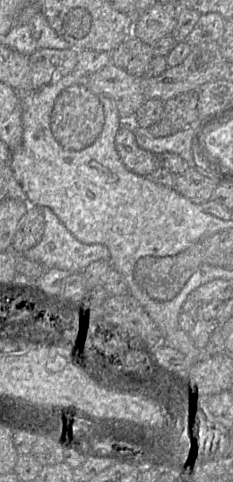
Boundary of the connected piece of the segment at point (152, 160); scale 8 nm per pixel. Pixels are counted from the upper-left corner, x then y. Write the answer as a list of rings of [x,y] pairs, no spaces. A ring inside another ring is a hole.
[[[124,122],[116,136],[116,149],[129,170],[141,176],[149,176],[159,167],[158,156],[138,145],[134,127],[132,122]]]

